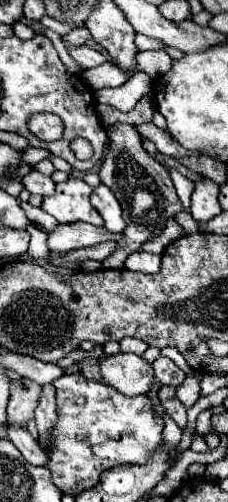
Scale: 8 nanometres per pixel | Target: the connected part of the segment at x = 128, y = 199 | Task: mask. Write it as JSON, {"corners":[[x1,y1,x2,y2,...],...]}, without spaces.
{"corners":[[114,124,108,130,108,154,102,162,100,168,100,180,104,186,108,186,114,196,118,198,118,202,122,204,124,210,124,218,128,220,128,226,124,230,124,238,118,242,118,248,114,252,114,256,108,256,102,266,104,268,122,268,124,260,128,254,140,250,140,246,144,242,148,242,152,236,160,234,166,228,166,222,184,210,176,188,168,176,168,172,164,170,164,166,160,162,156,162,154,158,150,158,146,154,146,150,142,148,142,140,138,136,138,132,134,130,134,126,130,124]]}

